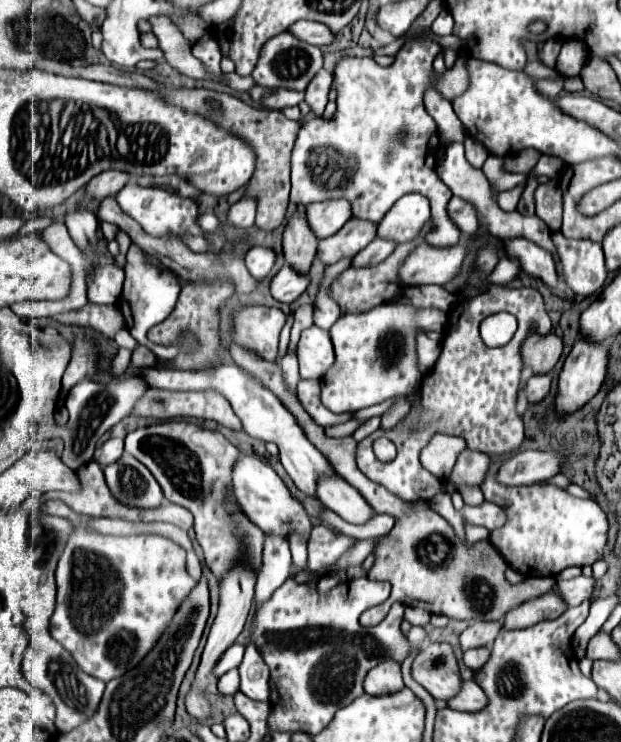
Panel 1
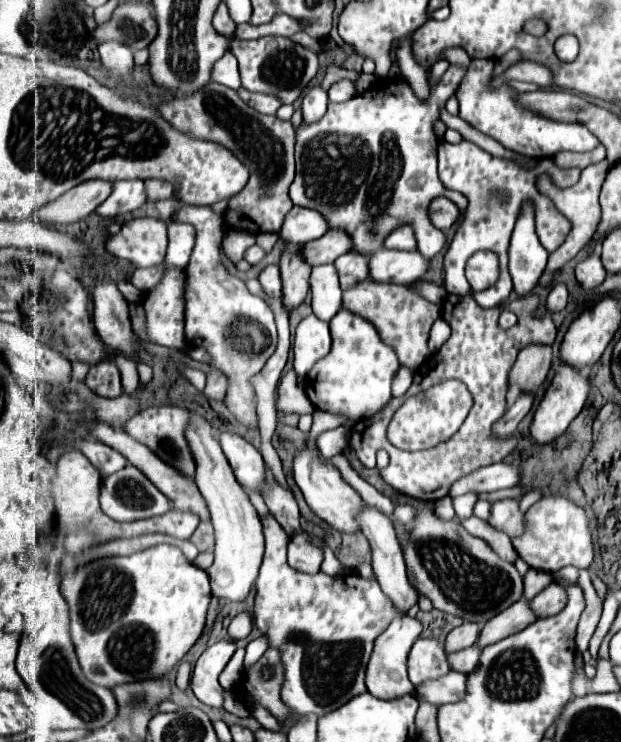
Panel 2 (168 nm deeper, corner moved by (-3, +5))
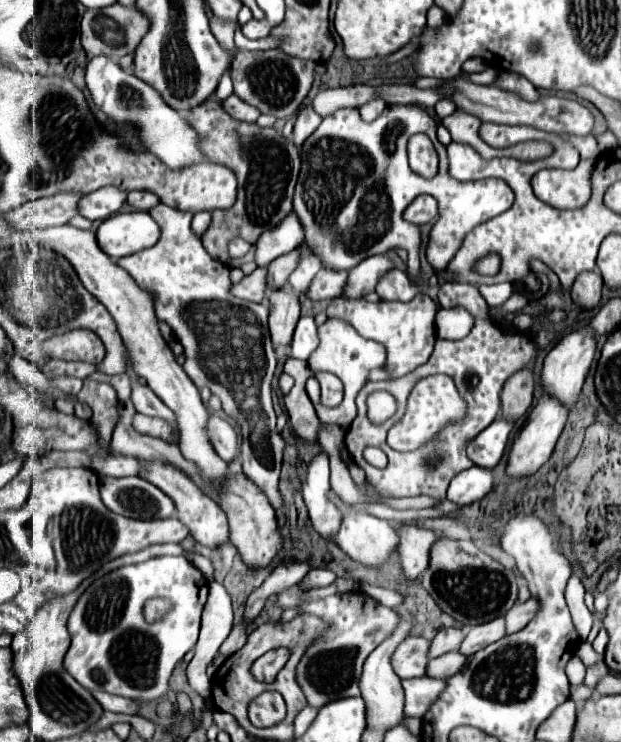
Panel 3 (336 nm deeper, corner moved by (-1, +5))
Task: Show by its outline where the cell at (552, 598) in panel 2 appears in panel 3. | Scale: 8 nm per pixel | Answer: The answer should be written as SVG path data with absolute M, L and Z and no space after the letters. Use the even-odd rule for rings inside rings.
M532 598L524 604L516 602L512 606L512 610L504 616L506 618L506 634L514 634L514 632L522 630L530 622L530 618L536 614L536 610L538 610L538 602L534 602Z

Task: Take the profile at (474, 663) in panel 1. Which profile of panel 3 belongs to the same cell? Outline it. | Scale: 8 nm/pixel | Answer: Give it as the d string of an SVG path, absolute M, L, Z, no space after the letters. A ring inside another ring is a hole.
M446 652L438 658L432 658L426 666L426 676L430 678L440 678L440 680L448 680L450 676L454 676L466 662L466 656L460 652Z

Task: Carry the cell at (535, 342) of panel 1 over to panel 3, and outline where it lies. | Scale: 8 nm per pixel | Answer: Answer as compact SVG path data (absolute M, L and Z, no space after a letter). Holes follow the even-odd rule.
M518 370L512 374L500 394L502 400L502 418L508 422L516 422L532 404L532 392L534 392L534 380L530 370Z

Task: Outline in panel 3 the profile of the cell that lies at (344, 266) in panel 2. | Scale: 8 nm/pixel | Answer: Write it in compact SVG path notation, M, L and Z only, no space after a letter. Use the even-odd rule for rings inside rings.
M322 268L314 276L306 296L310 300L332 300L342 292L342 288L346 284L346 278L348 278L348 272L336 272L336 270Z

